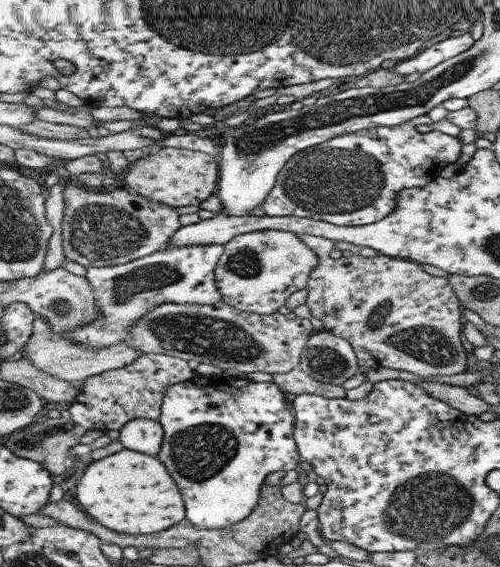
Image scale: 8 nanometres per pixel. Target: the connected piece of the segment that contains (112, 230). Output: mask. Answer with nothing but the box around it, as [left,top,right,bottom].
[62,179,182,269]

